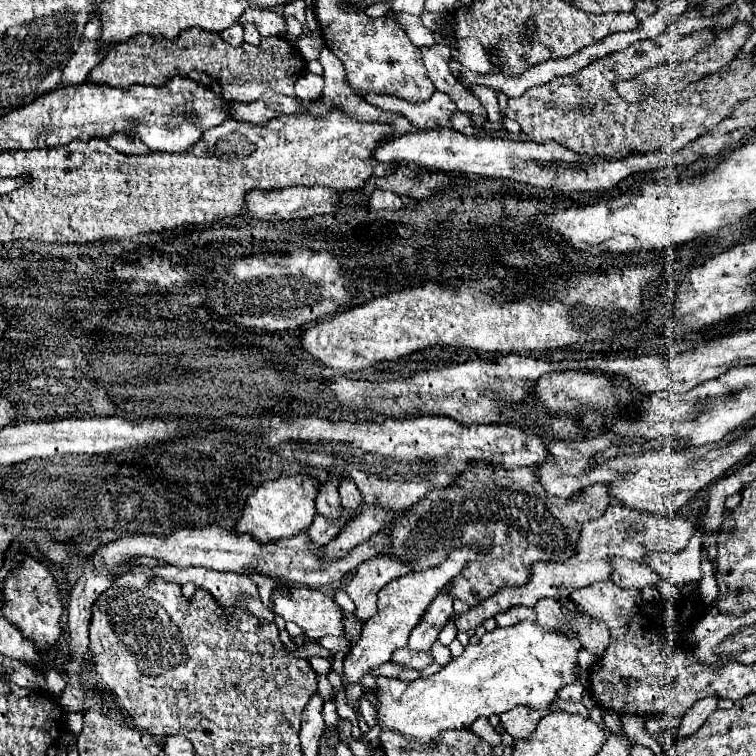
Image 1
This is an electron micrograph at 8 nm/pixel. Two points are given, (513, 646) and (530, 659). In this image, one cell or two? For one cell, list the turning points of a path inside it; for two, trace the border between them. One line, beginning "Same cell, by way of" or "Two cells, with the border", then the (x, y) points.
Same cell, by way of (521, 656)

